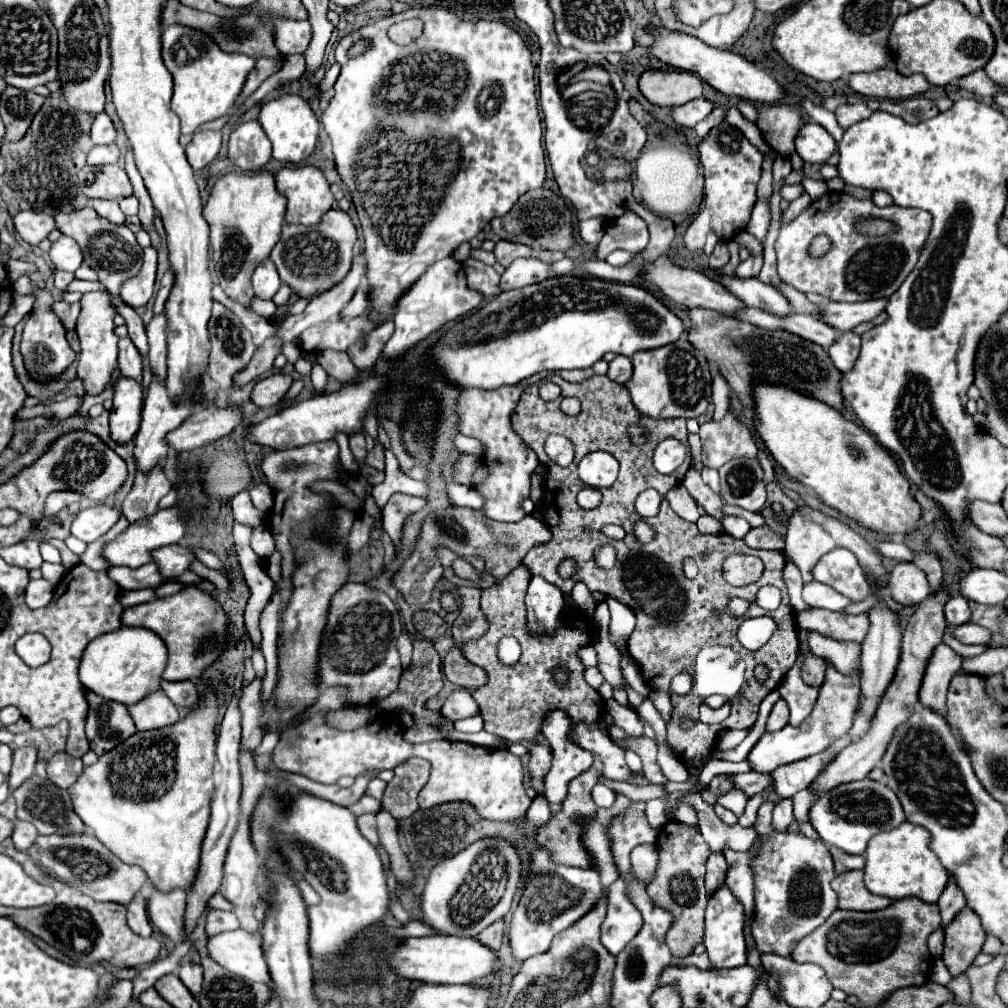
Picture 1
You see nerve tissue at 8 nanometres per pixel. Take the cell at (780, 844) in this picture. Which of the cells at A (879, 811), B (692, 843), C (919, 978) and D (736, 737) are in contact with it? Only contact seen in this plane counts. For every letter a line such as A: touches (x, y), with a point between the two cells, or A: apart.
A: touches (823, 841)
B: apart
C: touches (811, 932)
D: apart

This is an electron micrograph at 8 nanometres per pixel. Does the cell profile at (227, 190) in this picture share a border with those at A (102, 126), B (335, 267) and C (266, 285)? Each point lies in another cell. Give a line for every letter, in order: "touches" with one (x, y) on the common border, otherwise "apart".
A: apart
B: touches (278, 240)
C: touches (251, 274)

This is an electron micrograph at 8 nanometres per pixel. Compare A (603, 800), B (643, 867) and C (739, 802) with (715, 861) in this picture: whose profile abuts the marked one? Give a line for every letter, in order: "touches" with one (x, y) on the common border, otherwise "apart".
A: apart
B: apart
C: apart

